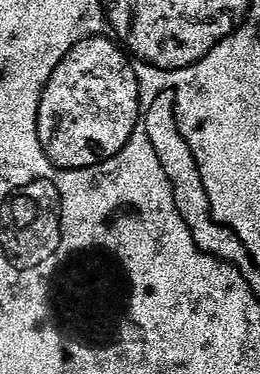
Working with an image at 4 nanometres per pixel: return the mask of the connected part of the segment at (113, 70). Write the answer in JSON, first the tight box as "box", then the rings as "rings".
{"box":[34,34,162,174],"rings":[[[106,34],[78,38],[62,50],[62,58],[98,58],[98,62],[54,62],[46,82],[38,86],[34,130],[38,130],[38,142],[58,174],[99,170],[126,154],[126,146],[130,146],[130,138],[138,130],[138,118],[146,110],[142,106],[142,78],[138,78],[138,70],[162,70],[162,66],[154,66],[154,58],[134,58],[142,66],[134,66],[130,58],[126,62],[110,62],[110,58],[102,62],[102,54],[122,54],[122,50],[126,46],[110,46]]]}

